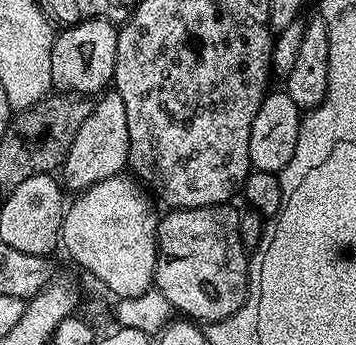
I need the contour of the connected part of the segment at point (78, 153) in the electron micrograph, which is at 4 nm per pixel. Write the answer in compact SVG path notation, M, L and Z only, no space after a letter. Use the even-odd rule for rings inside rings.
M110 88L97 101L91 105L90 115L86 117L84 124L80 124L80 132L76 132L76 140L72 140L72 148L68 148L66 158L62 161L60 178L67 191L87 190L92 184L122 174L127 169L130 160L130 141L128 112L124 112L124 100L117 90Z

